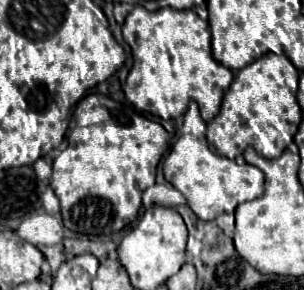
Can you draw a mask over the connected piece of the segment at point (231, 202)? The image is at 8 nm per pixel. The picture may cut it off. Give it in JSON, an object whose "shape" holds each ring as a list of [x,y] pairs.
{"shape":[[[190,102],[184,114],[182,127],[178,130],[177,139],[164,158],[164,178],[184,194],[188,206],[200,220],[214,220],[222,212],[232,214],[234,208],[242,202],[254,200],[264,192],[264,174],[250,164],[236,164],[224,156],[214,154],[206,140],[207,125],[196,102]]]}

